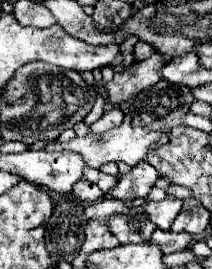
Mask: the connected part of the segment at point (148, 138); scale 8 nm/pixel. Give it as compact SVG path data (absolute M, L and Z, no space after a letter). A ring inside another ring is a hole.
M158 81L156 85L152 85L152 89L146 89L144 93L138 93L136 97L132 97L132 101L128 101L128 105L122 105L124 111L124 121L118 127L112 127L104 133L102 143L94 143L88 135L84 137L76 137L68 143L50 143L46 145L46 149L70 149L76 151L84 157L88 167L100 169L104 163L118 163L124 161L128 165L136 165L138 161L142 161L148 155L148 149L152 149L152 145L160 145L160 141L168 141L168 131L176 125L184 125L182 119L184 115L190 113L190 105L192 105L194 97L192 97L192 89L188 89L186 85L168 85L168 81Z

